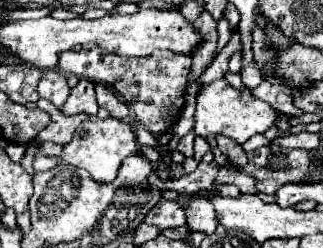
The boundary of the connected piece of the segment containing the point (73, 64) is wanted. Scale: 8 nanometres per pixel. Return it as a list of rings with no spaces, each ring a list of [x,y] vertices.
[[[95,46],[92,49],[82,48],[79,52],[67,51],[67,55],[61,55],[59,59],[59,69],[67,75],[91,77],[95,83],[111,85],[111,89],[117,91],[127,105],[135,107],[135,117],[153,135],[161,135],[167,133],[181,117],[191,59],[187,59],[187,55],[171,55],[171,51],[155,51],[149,57],[125,59],[119,55],[109,55],[101,47]]]

